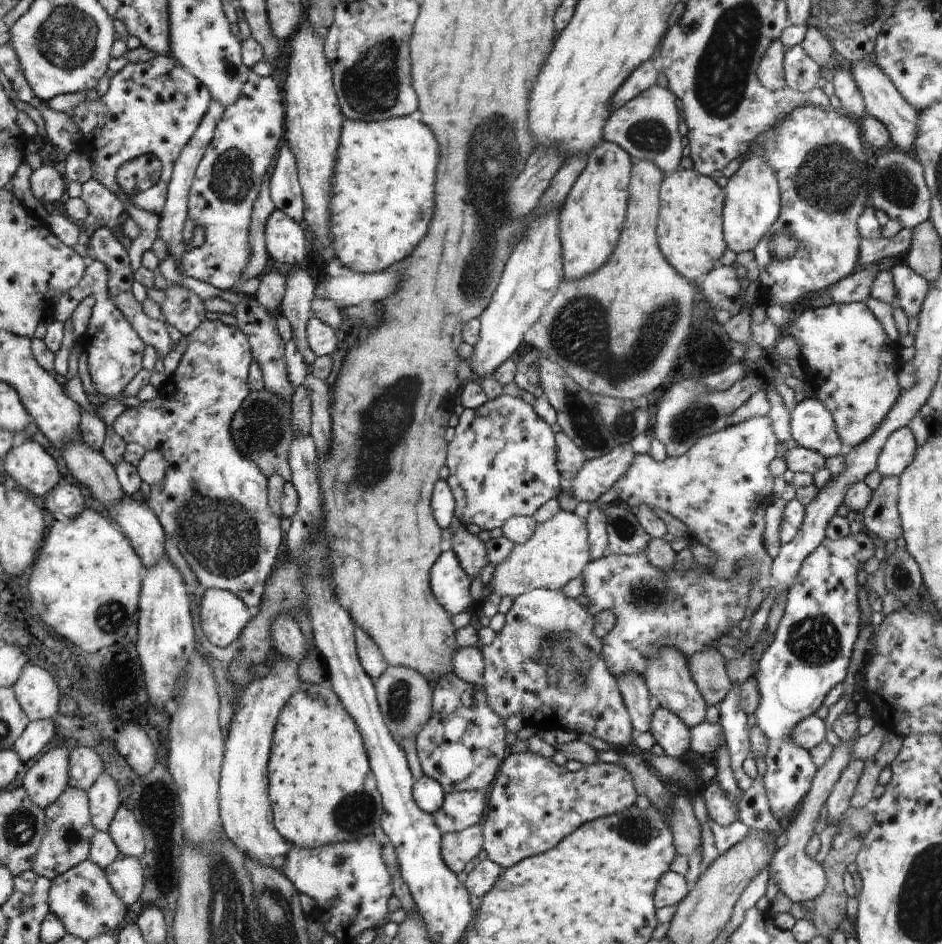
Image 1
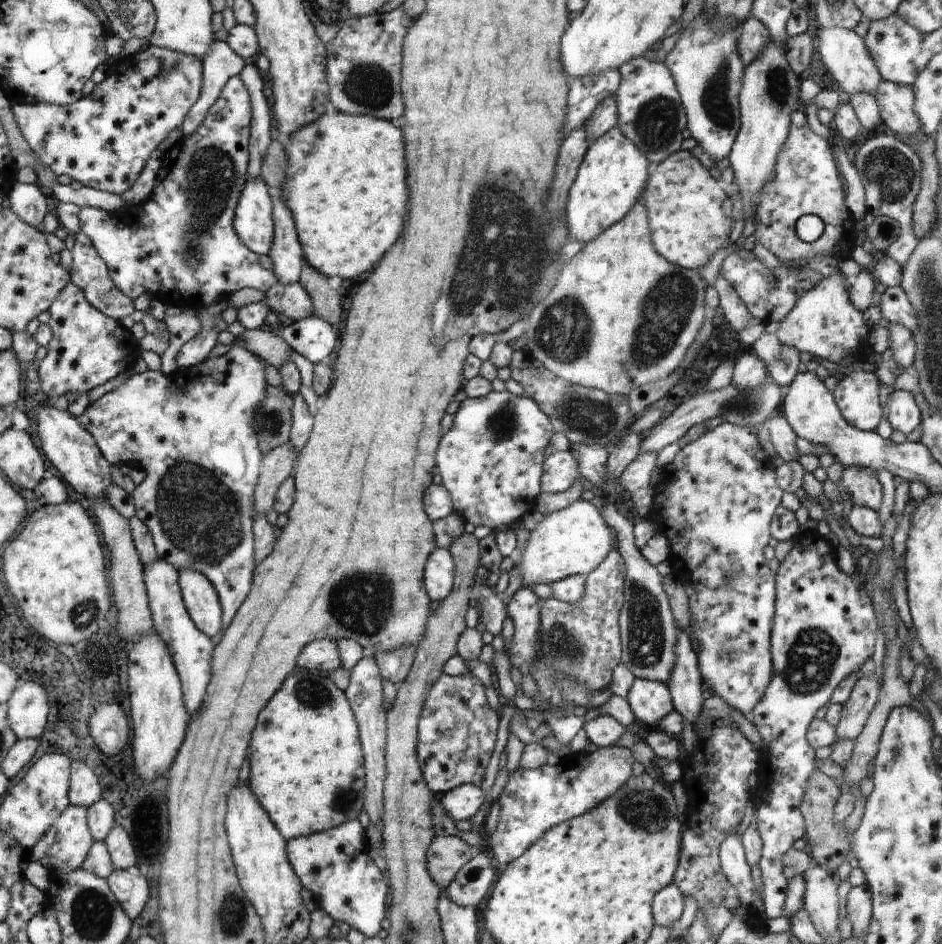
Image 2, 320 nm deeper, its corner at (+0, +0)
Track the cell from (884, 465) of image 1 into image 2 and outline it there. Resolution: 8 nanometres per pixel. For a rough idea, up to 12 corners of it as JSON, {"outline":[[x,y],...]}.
{"outline":[[892,391],[885,411],[893,430],[906,435],[921,423],[915,398]]}

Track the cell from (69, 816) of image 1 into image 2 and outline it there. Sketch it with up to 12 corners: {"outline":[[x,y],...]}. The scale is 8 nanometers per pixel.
{"outline":[[67,807],[29,852],[59,877],[94,845],[86,807]]}

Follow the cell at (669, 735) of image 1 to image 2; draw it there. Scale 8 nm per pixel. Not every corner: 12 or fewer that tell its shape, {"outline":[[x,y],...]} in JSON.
{"outline":[[635,678],[626,697],[653,728],[674,710],[666,683]]}

